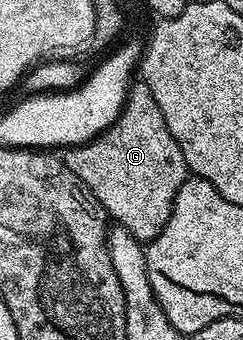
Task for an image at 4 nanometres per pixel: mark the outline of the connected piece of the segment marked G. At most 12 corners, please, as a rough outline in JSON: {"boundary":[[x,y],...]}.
{"boundary":[[131,82],[68,169],[145,245],[188,168],[156,97]]}

